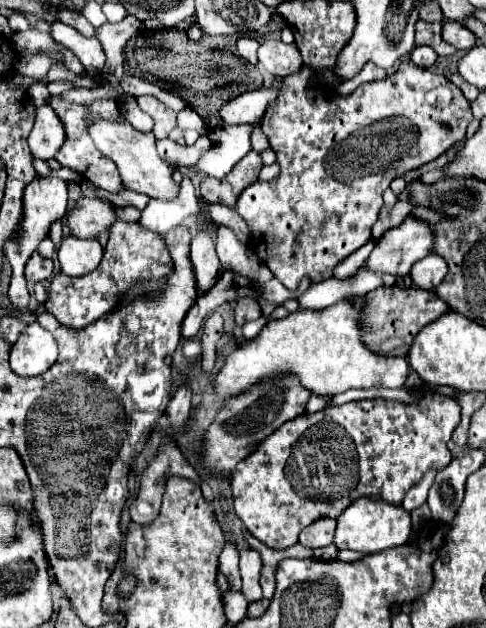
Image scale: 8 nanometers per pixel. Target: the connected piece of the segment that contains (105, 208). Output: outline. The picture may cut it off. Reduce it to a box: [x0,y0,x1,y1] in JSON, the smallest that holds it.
[66,196,114,238]

